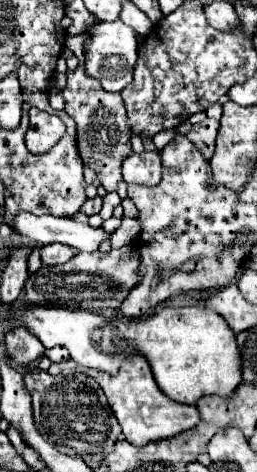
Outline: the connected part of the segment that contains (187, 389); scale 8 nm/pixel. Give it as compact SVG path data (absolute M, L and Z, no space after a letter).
M34 307L20 319L46 349L64 345L78 365L108 375L116 375L120 363L130 355L144 355L160 391L178 403L194 405L204 395L228 397L240 383L240 351L236 347L236 335L218 313L208 311L206 307L164 307L160 313L144 321L110 321L104 315L88 311Z

